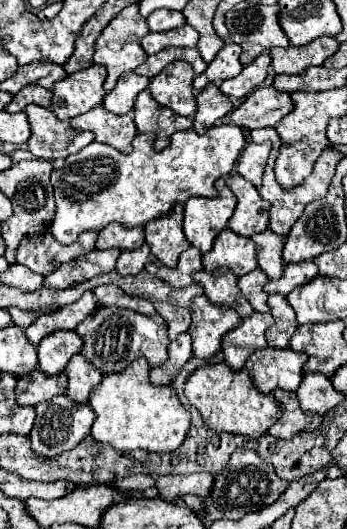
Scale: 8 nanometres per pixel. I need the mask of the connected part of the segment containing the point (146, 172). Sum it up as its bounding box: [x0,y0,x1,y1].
[49,125,245,245]

